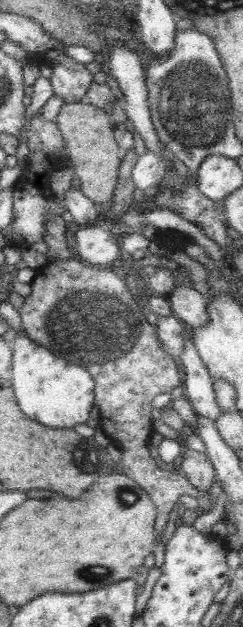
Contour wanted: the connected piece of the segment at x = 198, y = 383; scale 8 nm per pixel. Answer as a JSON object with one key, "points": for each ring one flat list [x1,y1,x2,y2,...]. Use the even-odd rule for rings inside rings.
{"points":[[183,321,180,323,183,325,183,343,181,343,183,351,177,356,176,365,181,373,181,382,184,387,183,396,196,415,216,419,221,411,212,390,212,377,201,363,195,347,193,347,193,341,189,335,190,327]]}

